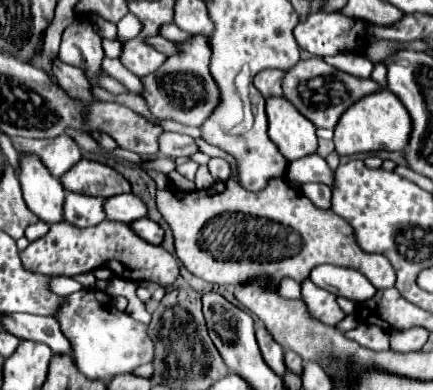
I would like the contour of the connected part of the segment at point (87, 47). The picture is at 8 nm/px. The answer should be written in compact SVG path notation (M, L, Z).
M83 16L75 18L69 28L65 28L61 38L61 50L59 58L67 64L73 64L87 72L89 82L93 86L103 86L105 90L113 94L123 94L127 88L117 82L111 76L99 76L101 72L101 60L103 60L103 48L101 48L101 36L95 32L91 22Z

